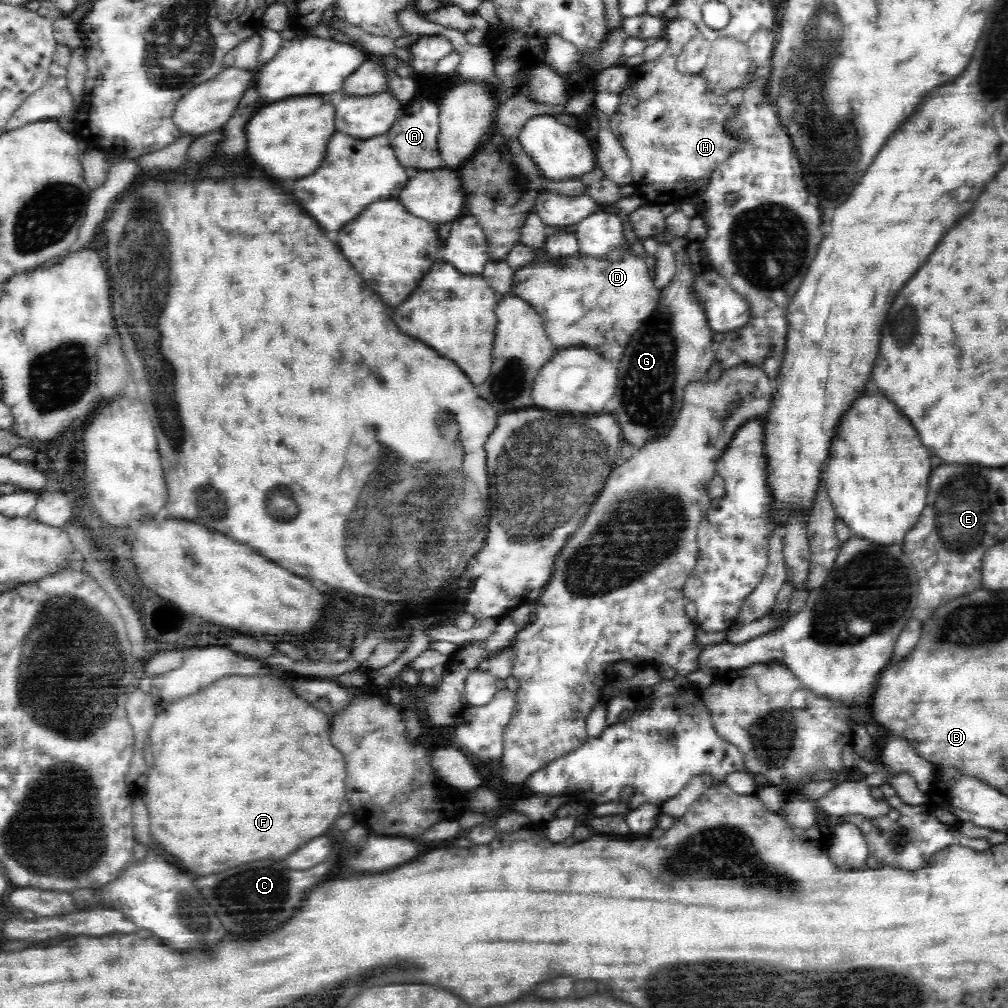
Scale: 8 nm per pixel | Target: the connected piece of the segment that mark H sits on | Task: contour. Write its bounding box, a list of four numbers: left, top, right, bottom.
[610,20,741,204]

